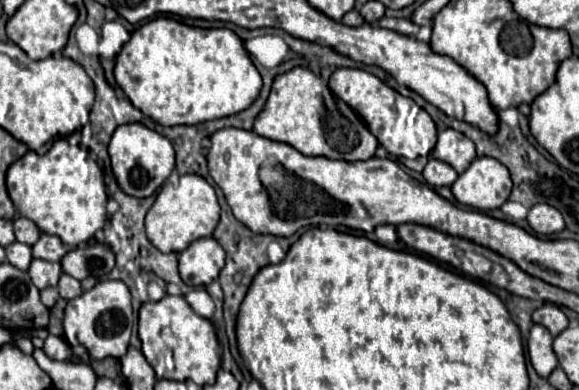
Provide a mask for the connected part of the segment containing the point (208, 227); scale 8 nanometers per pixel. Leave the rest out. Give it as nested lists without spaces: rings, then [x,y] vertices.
[[[185,174],[179,178],[177,184],[165,182],[163,188],[159,190],[153,206],[149,208],[145,216],[145,230],[149,242],[159,248],[161,252],[183,252],[193,240],[211,236],[217,222],[219,222],[219,202],[215,188],[197,174]]]

